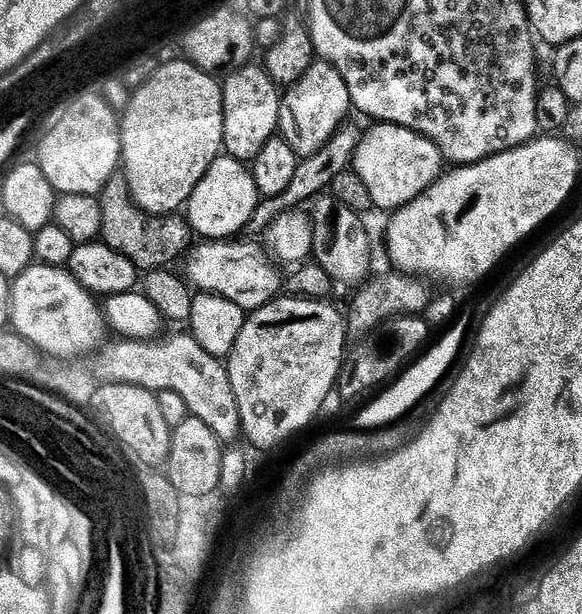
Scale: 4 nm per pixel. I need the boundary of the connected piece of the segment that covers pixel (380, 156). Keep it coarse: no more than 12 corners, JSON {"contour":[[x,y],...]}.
{"contour":[[388,123],[362,132],[351,169],[378,210],[437,182],[431,139]]}

